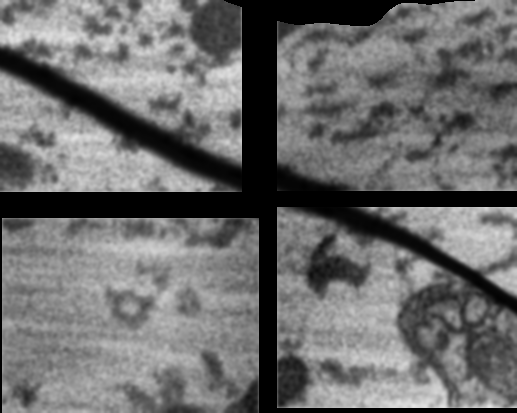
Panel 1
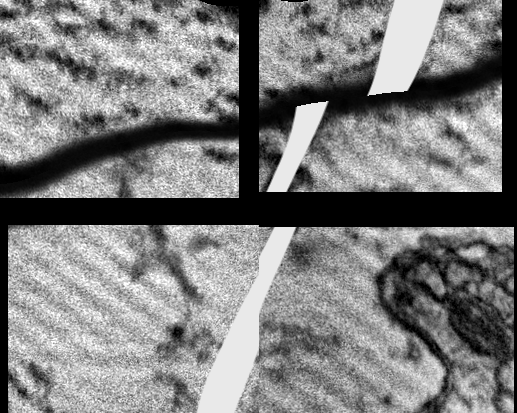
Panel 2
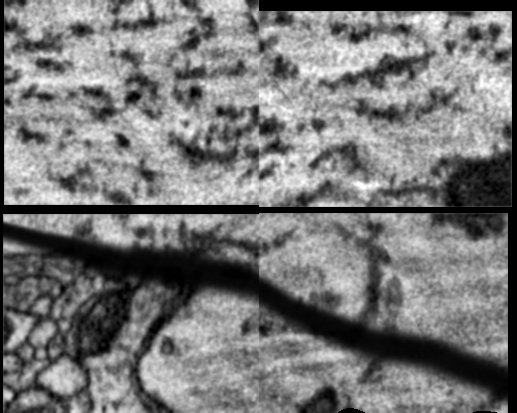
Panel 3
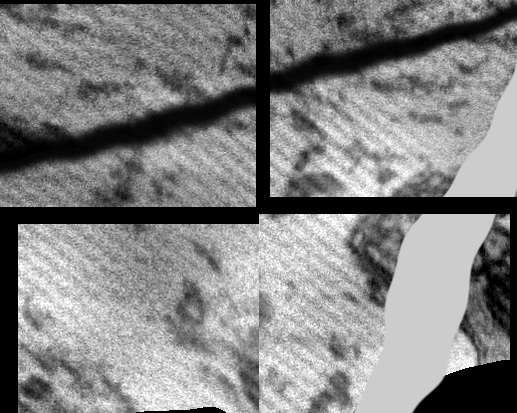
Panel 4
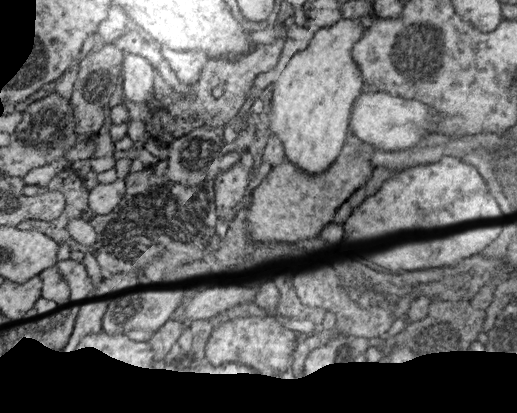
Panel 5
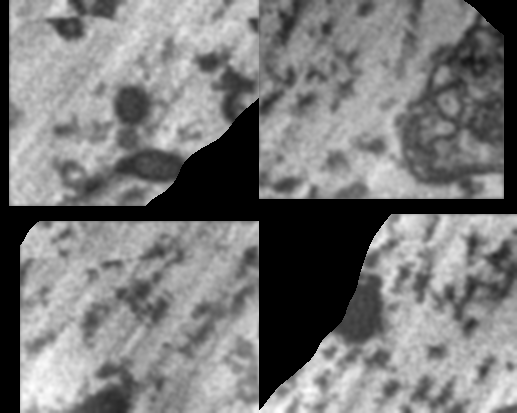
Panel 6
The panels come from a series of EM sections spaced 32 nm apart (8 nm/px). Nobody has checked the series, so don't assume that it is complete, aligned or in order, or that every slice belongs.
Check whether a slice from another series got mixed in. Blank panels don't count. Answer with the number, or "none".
5

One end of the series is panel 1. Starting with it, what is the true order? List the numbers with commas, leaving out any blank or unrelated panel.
1, 6, 4, 2, 3

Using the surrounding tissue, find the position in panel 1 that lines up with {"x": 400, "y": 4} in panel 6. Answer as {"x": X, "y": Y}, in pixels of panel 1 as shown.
{"x": 514, "y": 242}

